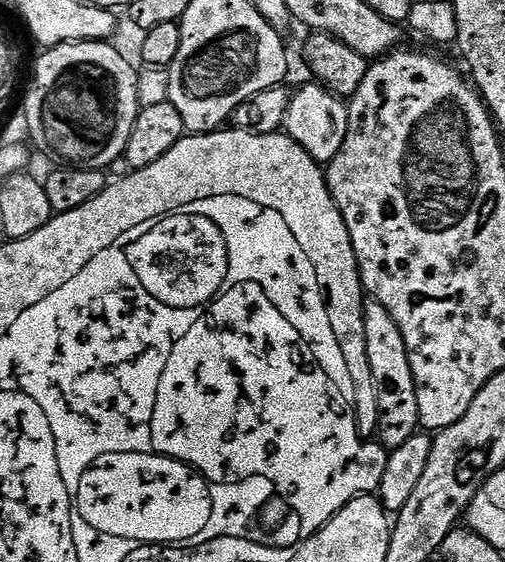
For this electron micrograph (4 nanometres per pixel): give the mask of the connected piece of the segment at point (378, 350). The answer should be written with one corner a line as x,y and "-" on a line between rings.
378,300
365,301
363,320
368,363
372,368
372,378
375,379
376,402
379,403
377,439
383,448
393,450
404,446
404,442
408,442
408,438
412,438
420,428
412,366
408,362
408,350
400,334
400,326
396,326
392,314
388,314
388,310
384,310

